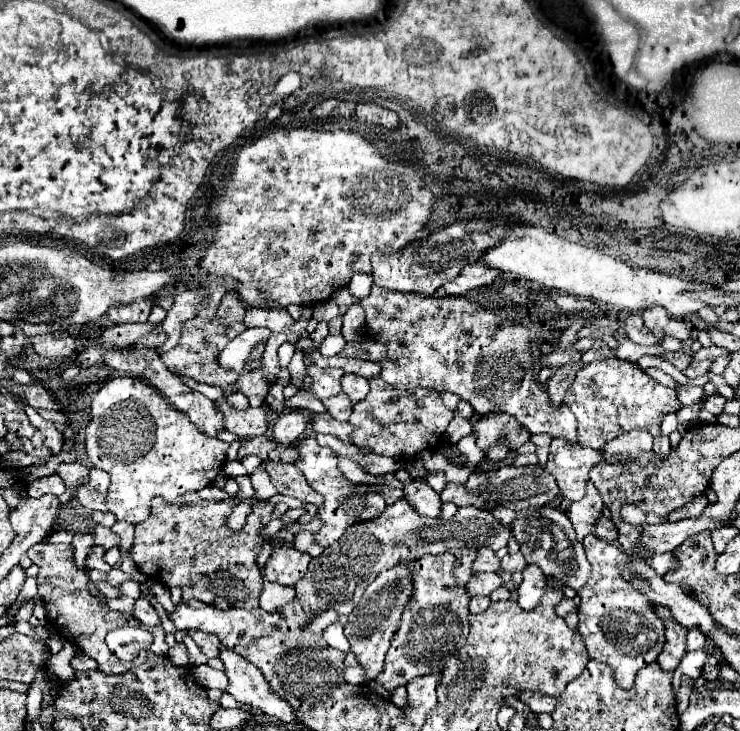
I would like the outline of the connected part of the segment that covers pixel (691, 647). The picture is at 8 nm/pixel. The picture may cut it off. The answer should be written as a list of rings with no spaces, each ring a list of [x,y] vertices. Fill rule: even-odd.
[[[696,628],[688,630],[688,638],[686,638],[686,650],[694,652],[694,650],[702,650],[706,646],[706,636],[702,632],[698,632]]]

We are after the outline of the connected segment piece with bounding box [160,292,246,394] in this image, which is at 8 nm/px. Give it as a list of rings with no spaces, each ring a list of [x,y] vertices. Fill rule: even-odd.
[[[226,292],[218,310],[216,310],[214,320],[194,318],[194,320],[184,322],[182,324],[182,336],[180,336],[178,344],[168,352],[160,352],[160,358],[164,360],[166,368],[170,372],[174,372],[176,376],[188,376],[196,382],[204,382],[204,384],[210,384],[210,386],[220,386],[220,388],[224,388],[226,394],[236,392],[234,382],[240,378],[240,374],[220,368],[216,364],[216,356],[228,342],[232,342],[240,332],[246,330],[244,310],[246,310],[244,302],[238,298],[238,294],[236,292]]]

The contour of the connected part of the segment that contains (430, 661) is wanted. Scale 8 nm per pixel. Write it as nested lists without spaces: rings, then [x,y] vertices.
[[[460,548],[440,556],[422,556],[412,568],[414,596],[410,598],[400,628],[392,638],[392,646],[386,654],[384,670],[376,678],[386,690],[406,686],[412,678],[424,674],[438,674],[446,660],[458,652],[468,638],[468,600],[464,584],[474,574],[472,560],[474,550]]]

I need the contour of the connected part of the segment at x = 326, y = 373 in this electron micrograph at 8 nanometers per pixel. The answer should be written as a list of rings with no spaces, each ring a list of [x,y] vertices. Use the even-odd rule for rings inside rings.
[[[308,366],[308,374],[312,378],[312,386],[304,388],[306,392],[314,394],[316,398],[324,400],[334,394],[338,394],[340,388],[340,378],[344,376],[342,368],[318,368],[318,366]]]

